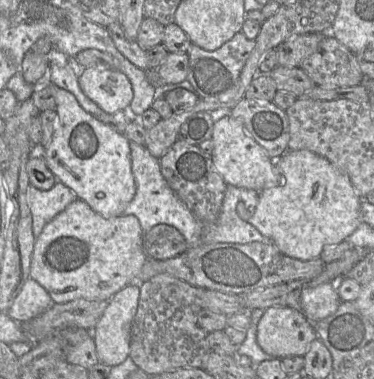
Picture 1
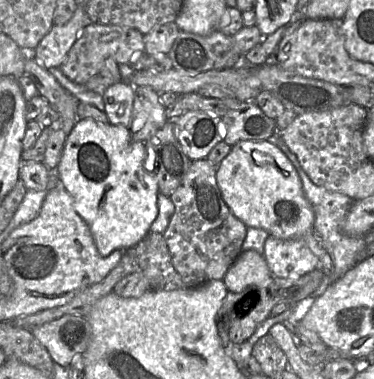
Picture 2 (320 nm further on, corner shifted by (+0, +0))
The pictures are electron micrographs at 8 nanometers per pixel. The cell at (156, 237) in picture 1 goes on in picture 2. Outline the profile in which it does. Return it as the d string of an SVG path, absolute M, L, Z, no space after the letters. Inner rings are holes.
M206 159L192 161L182 183L169 197L175 210L163 237L173 266L187 288L223 280L241 254L247 234L247 226L233 215L222 198L216 168Z

